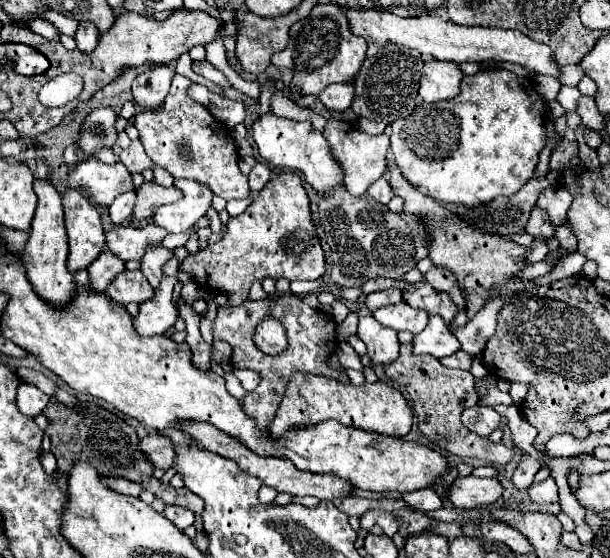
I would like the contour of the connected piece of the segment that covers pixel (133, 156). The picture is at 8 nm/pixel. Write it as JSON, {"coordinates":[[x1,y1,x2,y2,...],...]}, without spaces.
{"coordinates":[[139,140,131,142,131,146,129,146,129,148,121,150,119,160,127,166,127,170,129,170,131,174,135,174,135,172,143,172,143,170,147,170,147,168,153,168,153,166,155,166,155,164,151,162,151,158,145,154,145,150,143,150,143,148,139,148]]}

